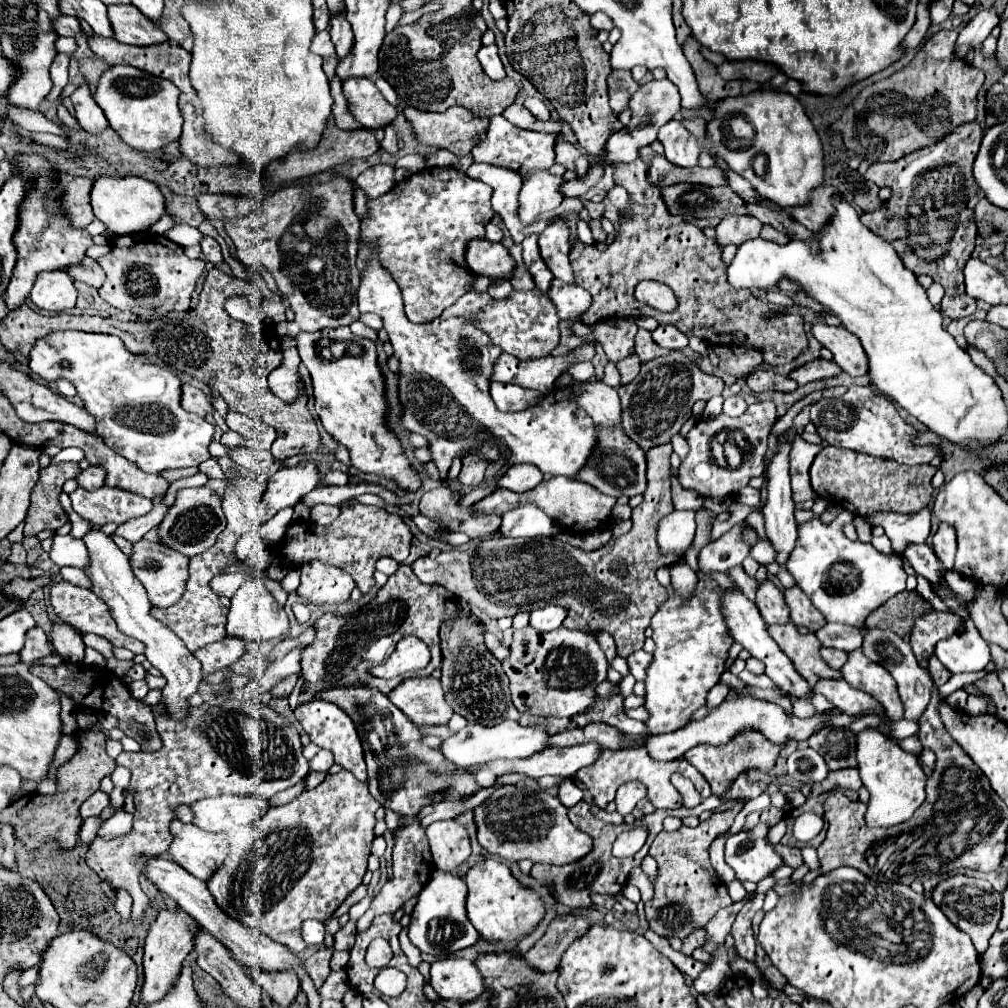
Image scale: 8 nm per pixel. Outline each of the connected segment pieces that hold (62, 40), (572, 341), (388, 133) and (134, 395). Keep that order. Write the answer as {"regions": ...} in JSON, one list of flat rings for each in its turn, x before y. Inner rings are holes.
{"regions":[[[59,37,57,39,57,43,55,43,55,49,59,51,59,53,67,53,67,55,75,55,75,51,77,51,77,43,75,43,75,39,71,39,71,37]],[[561,321,559,323,559,331,561,331,561,341,559,341,559,345,551,351,553,355,565,355,565,351,571,351,573,347,577,347,577,343,581,341,581,337,575,337,571,331,569,331,569,321]],[[385,127,385,139,383,139,381,147,383,147,387,153,391,153,391,155,395,155,395,153,399,151,399,147,397,147,397,135,395,135,395,131,393,131,391,127]],[[57,331,39,339,29,357,29,369,45,381,69,379,83,407,95,415,97,433,107,447,133,461,147,473,199,465,209,459,209,443,215,427,195,413,187,413,179,405,181,379,147,361,145,355,131,355,119,337],[61,361,69,361,71,369,63,369]]]}

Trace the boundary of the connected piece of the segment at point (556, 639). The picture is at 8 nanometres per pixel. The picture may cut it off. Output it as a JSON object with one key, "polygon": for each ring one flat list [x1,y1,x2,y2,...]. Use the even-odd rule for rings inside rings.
{"polygon":[[533,627,515,631,511,653,503,659,503,671,509,677,513,705,519,713,537,717,571,717,585,711,593,701,593,689,607,675,607,659,595,639,585,631,559,627,549,633,537,633]]}

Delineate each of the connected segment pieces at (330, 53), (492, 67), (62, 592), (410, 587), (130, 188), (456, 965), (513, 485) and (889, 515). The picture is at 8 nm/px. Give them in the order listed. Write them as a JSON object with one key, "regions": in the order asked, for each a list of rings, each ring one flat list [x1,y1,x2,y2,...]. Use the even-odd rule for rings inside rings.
{"regions":[[[321,31,321,33,315,35,313,45,311,45,311,51,317,53,317,55,321,55,323,59,329,59,329,57,335,57,337,55,335,53,335,47,333,47,333,41,331,41,331,37,329,37,327,31]],[[483,45,481,51,477,53,477,57,479,57,479,63,481,63,481,67,483,67,483,71,485,71,485,75,489,79,501,81,501,79,507,77,505,75,505,67,503,67,503,63,499,59,497,45]],[[65,579,51,587,51,605,55,615,73,625,79,633,95,633,109,639,109,621,105,621,105,605,85,587,77,587]],[[399,565,399,569,389,577,385,587,381,587,377,599,373,599,369,607,363,607,361,611,347,617,325,613,315,621,315,639,301,651,301,673,305,677,307,691,305,701,311,701,315,691,353,683,365,683,389,695,403,681,403,677,379,679,371,675,369,669,383,663,393,645,405,635,415,635,429,645,431,663,427,665,427,669,411,673,411,677,429,677,435,669,441,667,443,661,439,629,447,621,447,617,457,615,457,605,459,599,451,591,441,589,439,585,425,585,415,577,411,567]],[[99,175,91,187,91,207,93,215,107,225,107,229,115,235,131,235,139,231,147,231,163,213,165,213,165,197,159,187,141,177,109,177]],[[439,959,431,963,431,987,441,999,473,1001,483,993,483,979,467,959]],[[513,465,505,471,503,477,499,477,497,485,491,487,491,491,505,487,505,489,523,493,523,491,537,487,541,481,543,481,543,473,537,467,533,467,533,465]],[[925,507,919,513,903,515,893,511,877,511,863,517,869,525,881,525,893,543,895,553,903,553,907,543,925,543,931,531,931,511]]]}

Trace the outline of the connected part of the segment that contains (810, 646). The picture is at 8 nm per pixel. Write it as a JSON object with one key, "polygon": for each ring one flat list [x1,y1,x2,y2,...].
{"polygon":[[789,621,783,625,767,625,769,635,781,647,781,651,791,659,797,673,813,687,821,677,841,677,839,671,833,671,819,655,819,639,813,633,799,635,797,627]]}

